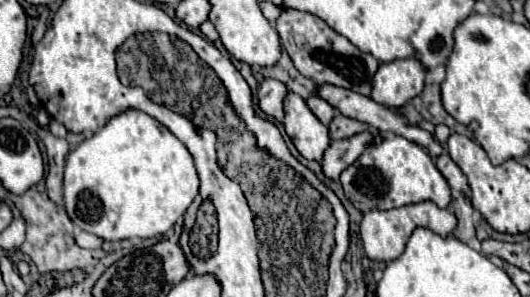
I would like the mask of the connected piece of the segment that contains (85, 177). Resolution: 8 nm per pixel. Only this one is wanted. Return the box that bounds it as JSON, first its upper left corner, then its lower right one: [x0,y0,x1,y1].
[63,111,199,241]

